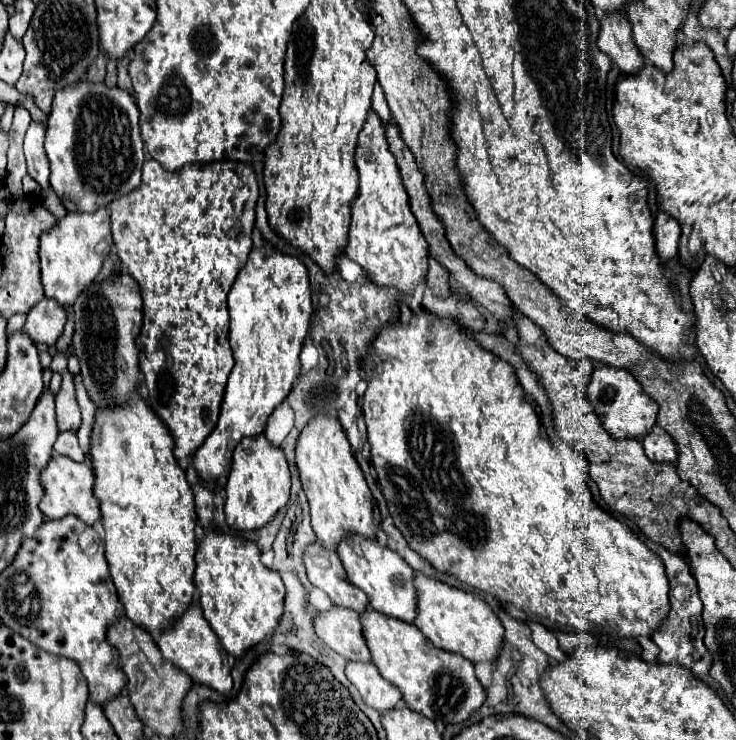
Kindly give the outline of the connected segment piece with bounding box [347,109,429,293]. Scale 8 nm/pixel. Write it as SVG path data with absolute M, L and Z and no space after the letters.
M371 109L357 137L355 165L359 173L359 191L351 203L351 225L347 255L357 261L373 283L397 287L403 293L413 293L419 281L427 275L427 241L419 231L417 219L409 207L409 195L403 187L399 167L385 139L385 125Z

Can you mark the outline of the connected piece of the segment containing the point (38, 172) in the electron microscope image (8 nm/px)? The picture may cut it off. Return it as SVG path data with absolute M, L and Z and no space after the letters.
M31 121L27 133L25 133L25 159L29 175L43 187L49 187L49 161L43 149L45 141L45 125Z

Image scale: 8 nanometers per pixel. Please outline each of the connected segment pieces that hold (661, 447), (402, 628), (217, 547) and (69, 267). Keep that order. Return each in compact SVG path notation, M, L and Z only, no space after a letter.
M649 433L643 439L643 449L645 455L655 463L675 463L679 457L677 445L667 433Z
M367 607L361 613L361 625L371 651L371 661L387 681L399 687L409 709L433 721L463 723L485 701L485 689L475 677L473 663L459 653L435 647L413 623L405 623Z
M213 525L205 529L205 537L197 545L197 555L195 555L195 587L199 591L199 603L203 609L203 617L209 621L211 629L217 633L221 639L221 645L225 651L233 657L241 657L249 647L255 643L269 639L279 623L279 617L283 613L283 599L285 599L285 585L281 581L281 575L267 569L261 559L259 547L233 533L221 533Z
M99 207L95 213L67 213L49 231L41 235L39 259L41 259L41 281L45 285L45 295L57 299L61 305L73 303L81 289L89 285L101 271L103 259L113 247L109 209Z

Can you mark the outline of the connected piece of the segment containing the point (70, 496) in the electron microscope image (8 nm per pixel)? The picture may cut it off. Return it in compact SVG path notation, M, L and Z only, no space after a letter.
M55 455L49 465L41 473L41 487L43 487L43 499L39 503L39 509L49 519L61 519L65 515L77 515L81 521L93 525L101 519L99 513L99 501L93 497L93 469L89 463L77 463L69 457Z

